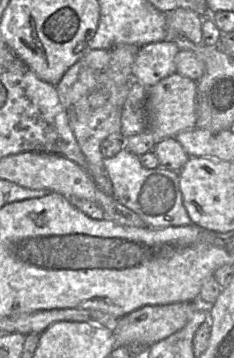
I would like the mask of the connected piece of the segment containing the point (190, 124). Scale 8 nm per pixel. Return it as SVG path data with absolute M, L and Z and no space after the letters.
M176 72L148 89L149 128L147 131L153 135L157 143L196 127L196 93L196 81Z

